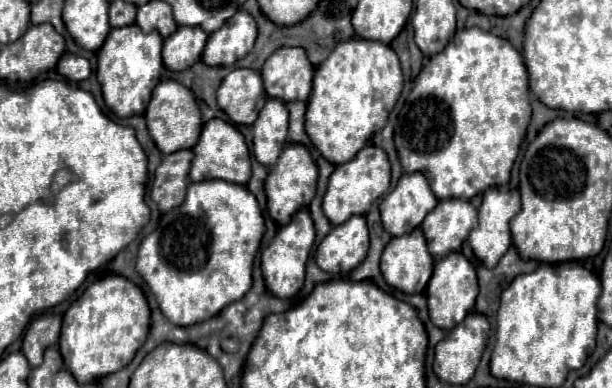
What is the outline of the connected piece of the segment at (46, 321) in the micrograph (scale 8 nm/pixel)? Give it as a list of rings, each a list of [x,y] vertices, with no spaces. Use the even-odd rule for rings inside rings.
[[[42,314],[32,320],[22,340],[22,354],[28,358],[32,368],[42,364],[42,354],[48,346],[56,346],[60,326],[62,318],[58,314]]]

